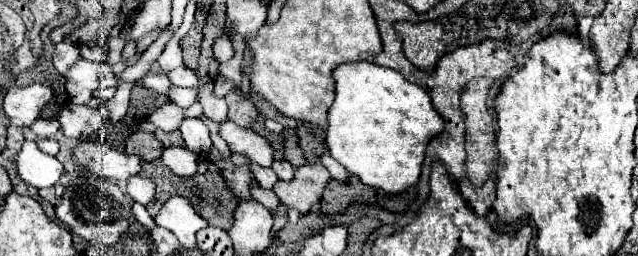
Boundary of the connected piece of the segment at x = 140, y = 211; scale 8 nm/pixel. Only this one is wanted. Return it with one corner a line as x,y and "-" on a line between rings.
135,202
133,206
131,206
131,210
133,210
133,216
135,216
135,220
137,222
141,222
147,230
151,230
153,226
155,226
155,220
149,216
149,212
147,212
147,208
143,206
143,204
139,204
139,202

